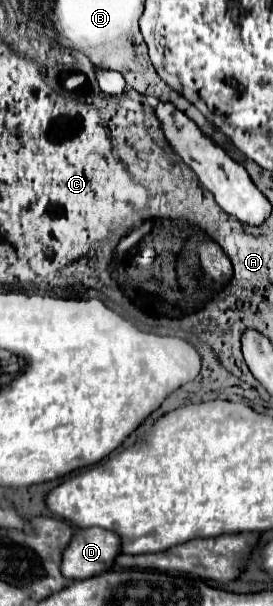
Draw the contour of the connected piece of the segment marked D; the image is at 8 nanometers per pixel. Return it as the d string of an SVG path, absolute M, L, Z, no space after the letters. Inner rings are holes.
M99 527L79 531L63 553L61 571L69 579L87 579L115 567L119 537Z

